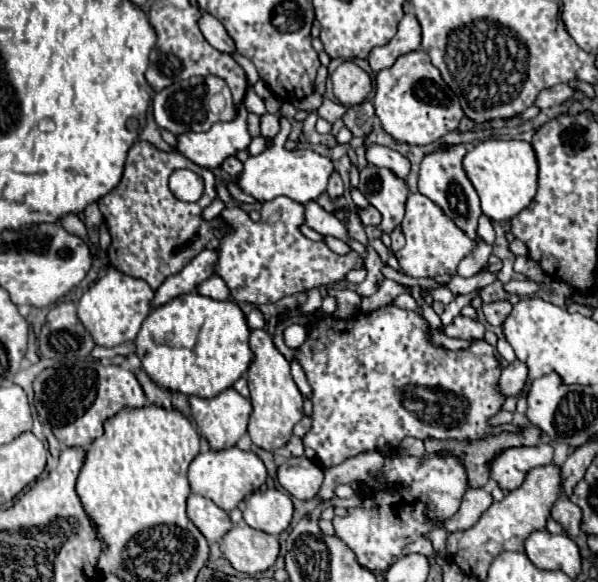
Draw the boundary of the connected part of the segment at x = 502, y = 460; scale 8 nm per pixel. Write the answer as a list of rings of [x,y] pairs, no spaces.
[[[541,444],[533,448],[505,450],[491,462],[491,478],[499,482],[505,492],[519,488],[529,470],[537,466],[549,466],[553,462],[553,446]]]

